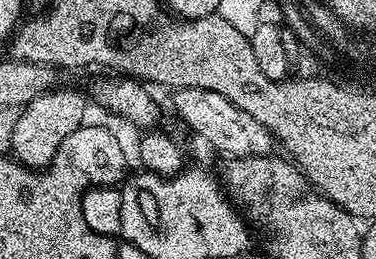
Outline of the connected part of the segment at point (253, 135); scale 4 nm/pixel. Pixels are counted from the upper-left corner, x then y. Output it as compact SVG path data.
M180 88L173 93L174 108L183 122L195 133L199 140L205 140L211 149L223 152L223 157L268 156L275 151L276 137L270 133L252 114L240 110L224 94L216 94L212 90L199 88Z

